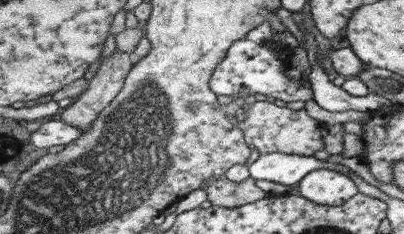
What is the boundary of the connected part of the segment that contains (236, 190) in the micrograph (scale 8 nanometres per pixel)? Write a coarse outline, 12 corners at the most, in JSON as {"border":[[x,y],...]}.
{"border":[[256,179],[209,182],[213,206],[239,208],[268,198]]}

